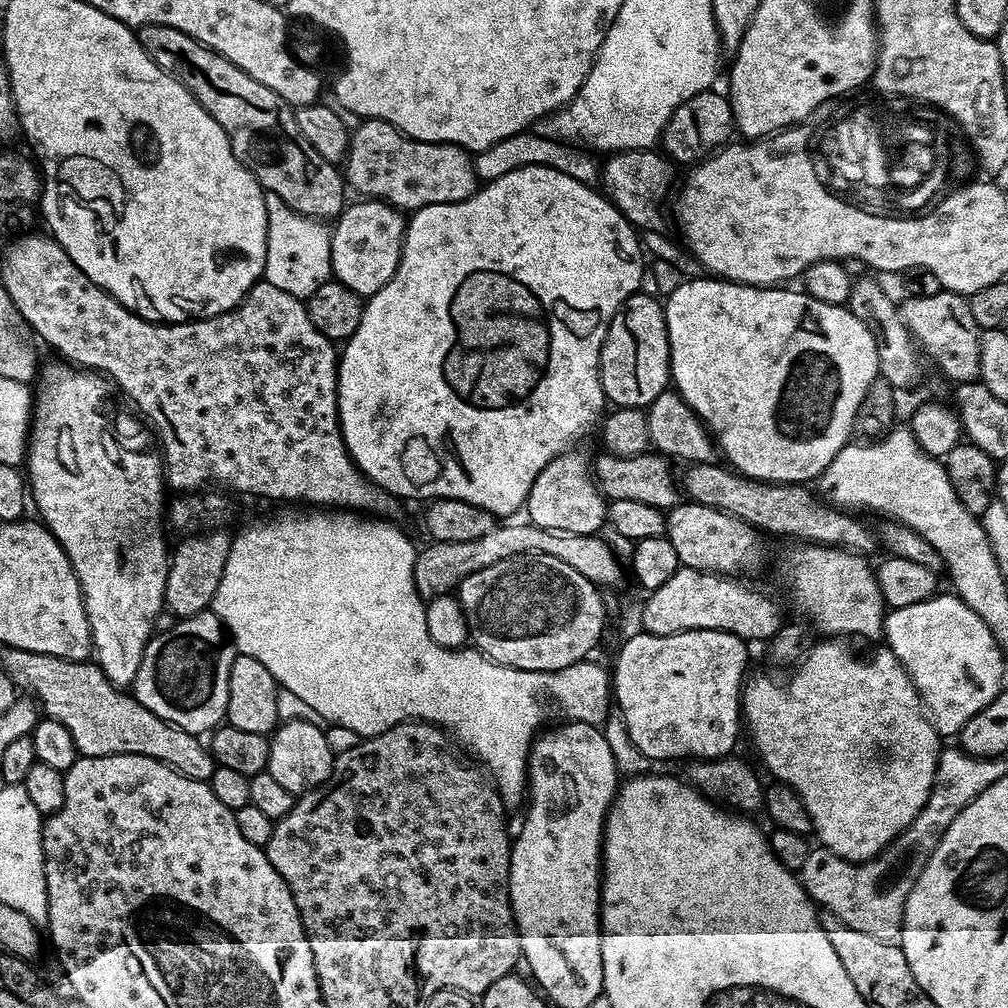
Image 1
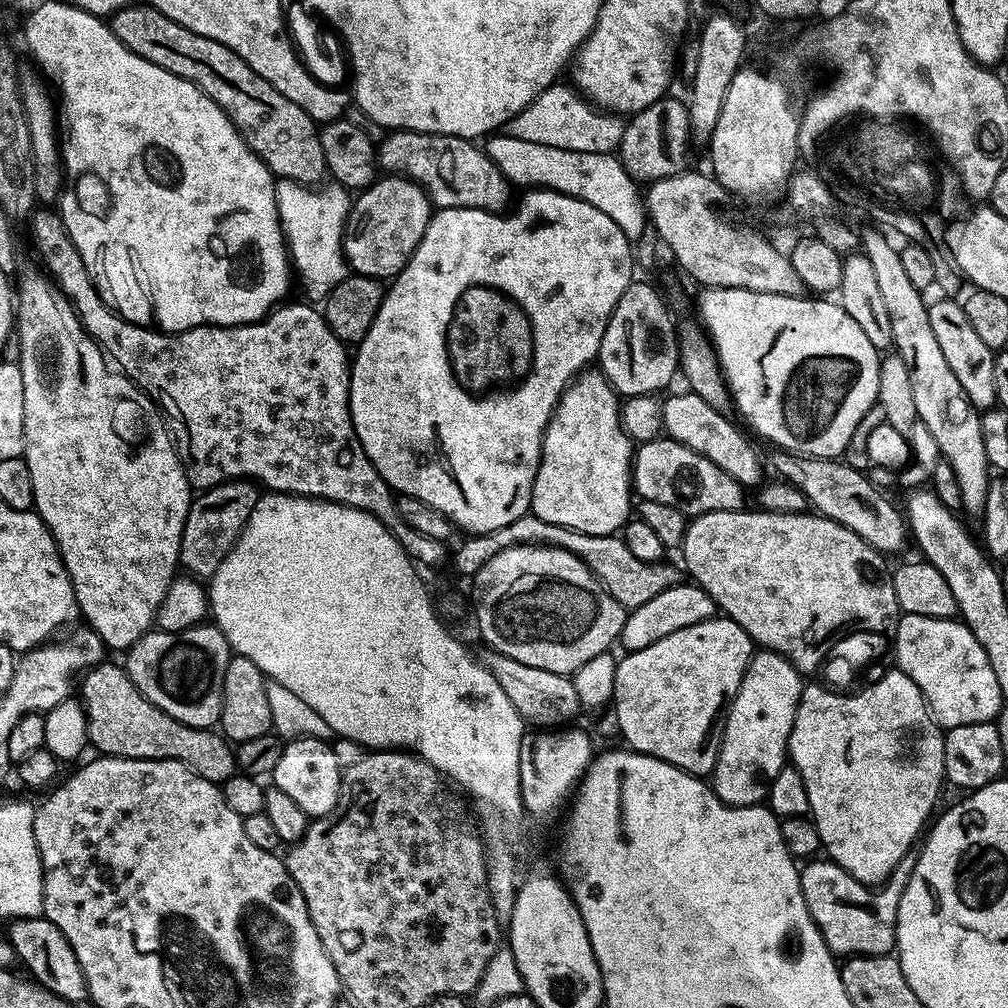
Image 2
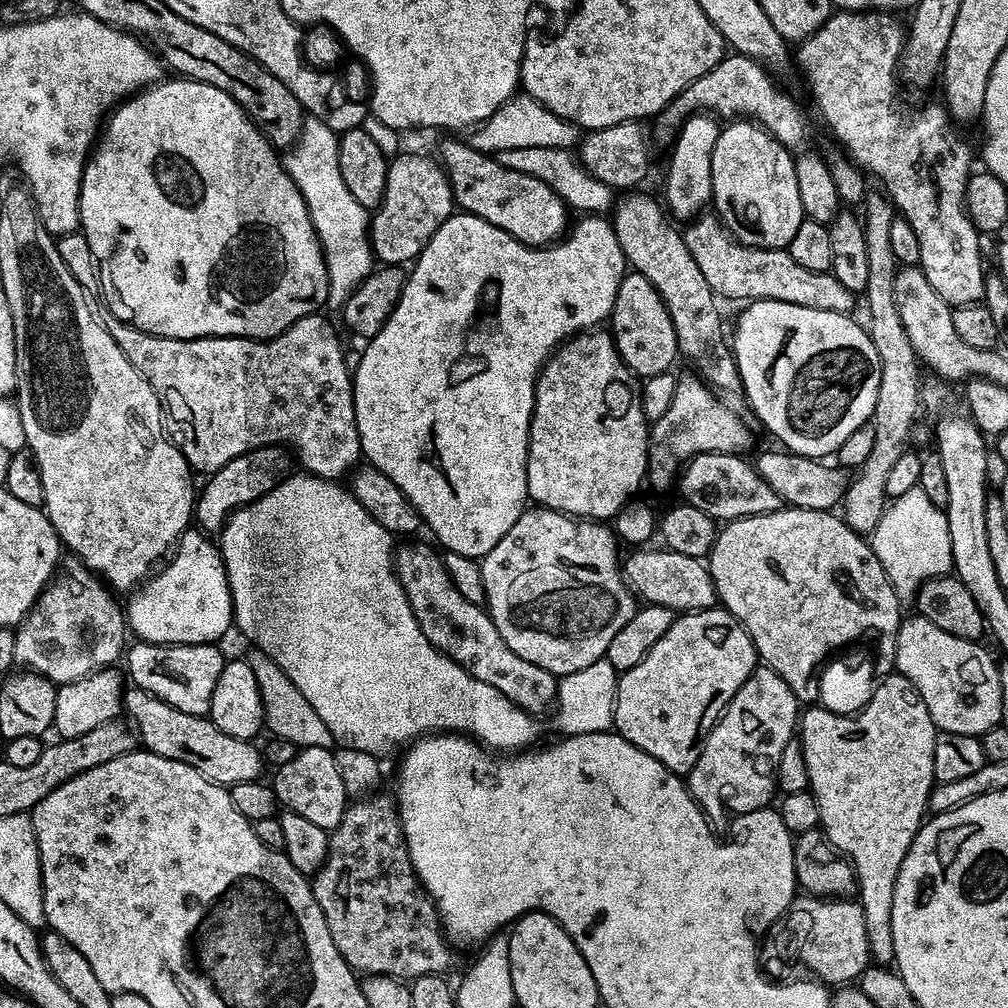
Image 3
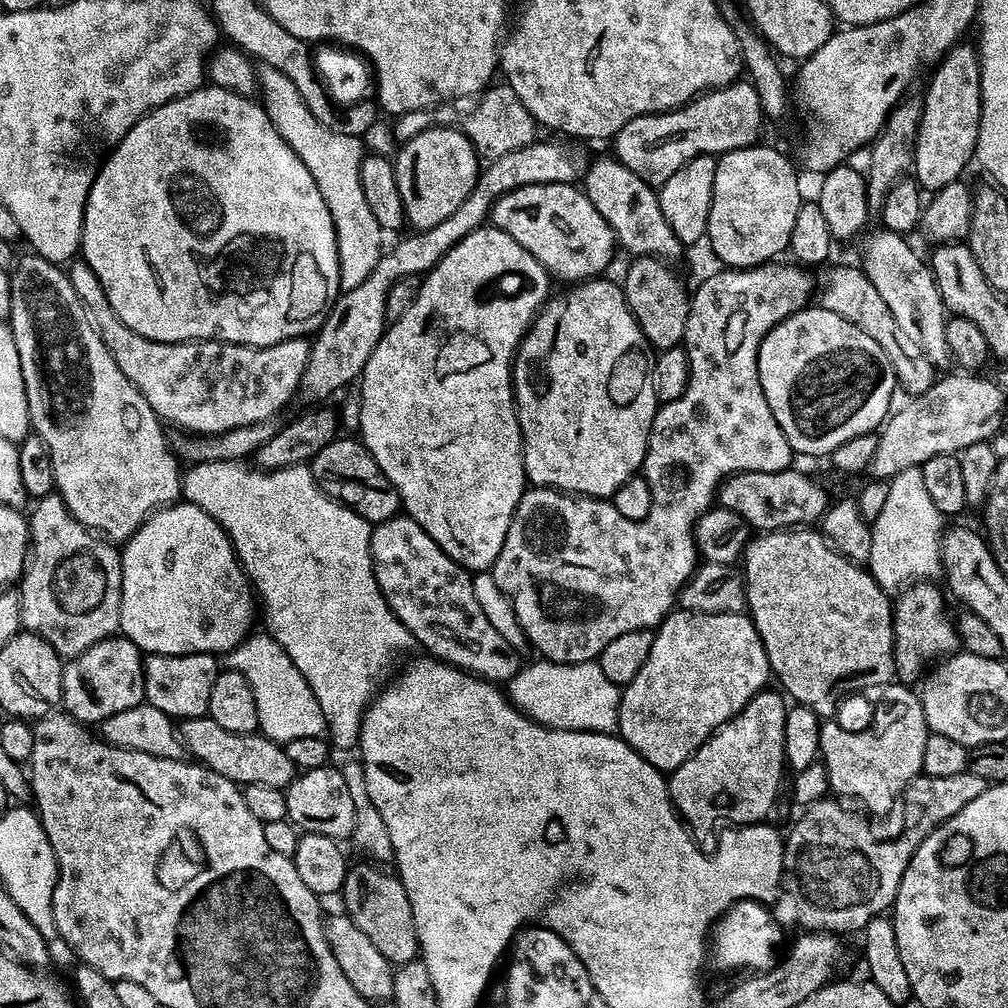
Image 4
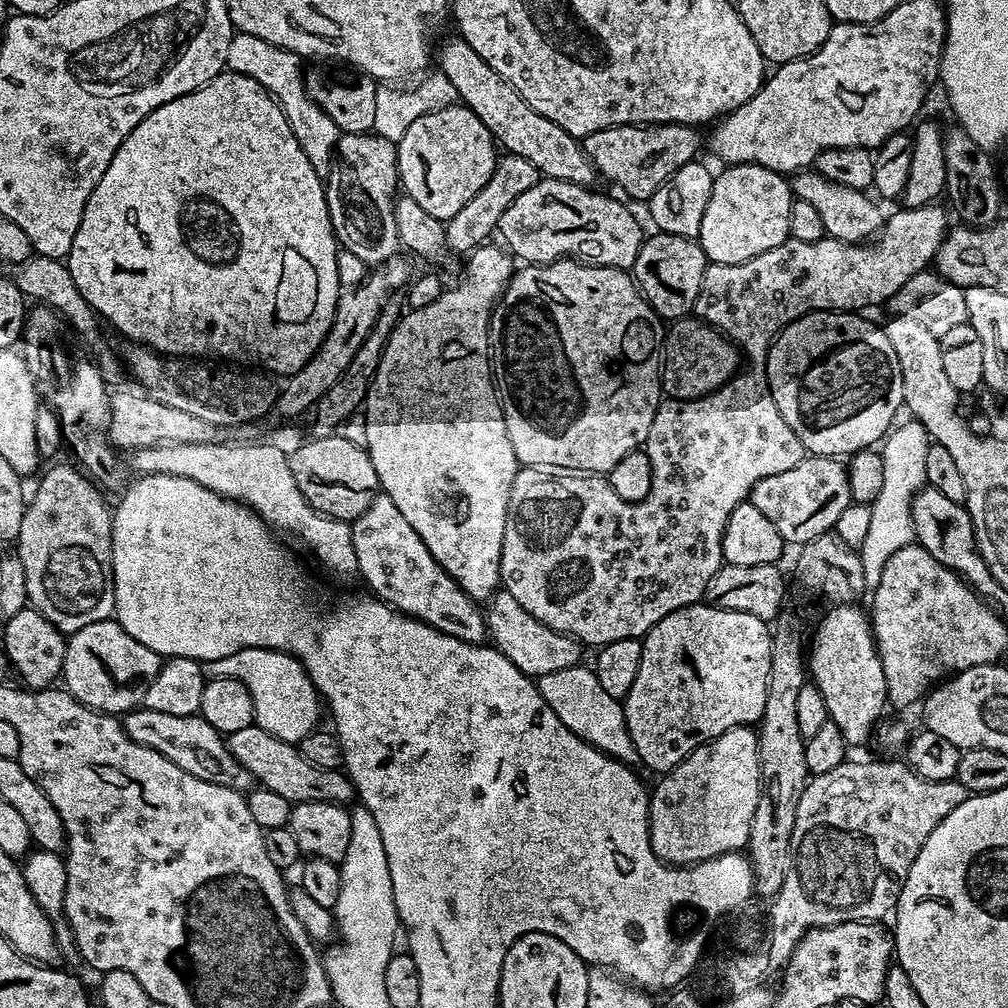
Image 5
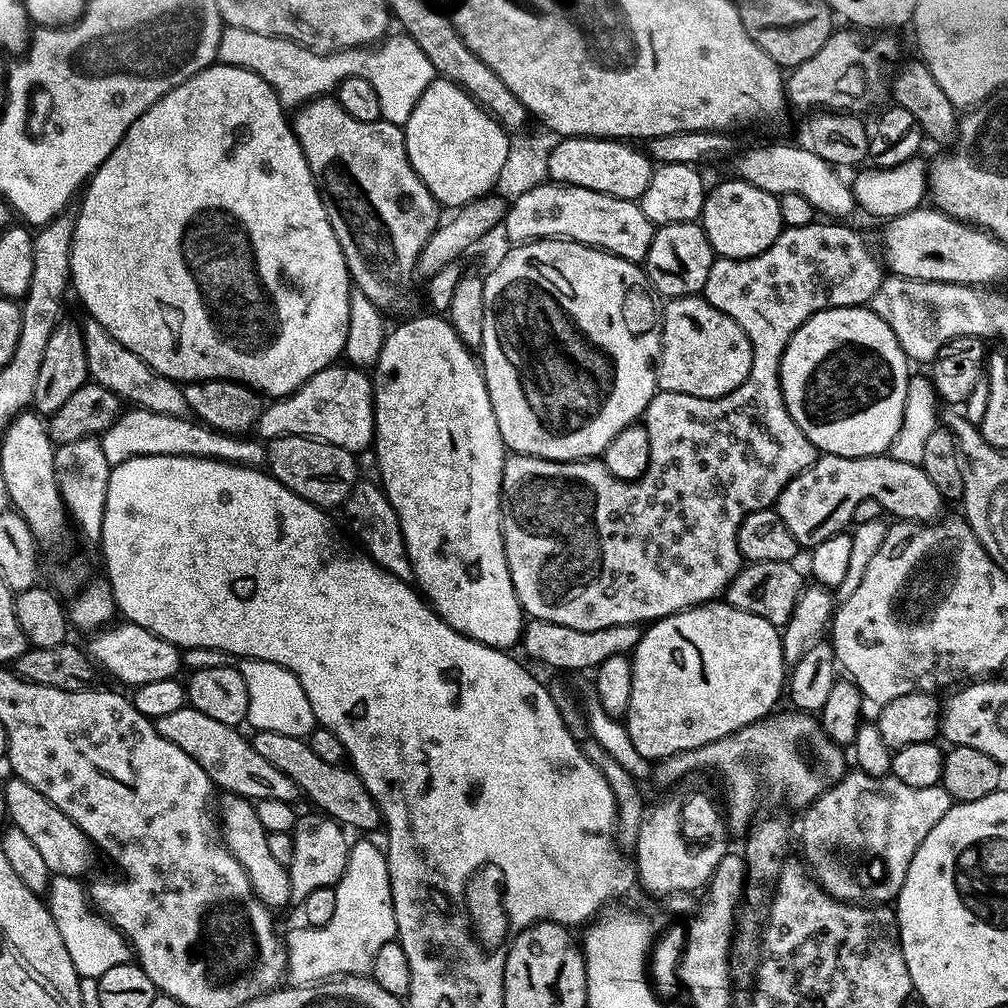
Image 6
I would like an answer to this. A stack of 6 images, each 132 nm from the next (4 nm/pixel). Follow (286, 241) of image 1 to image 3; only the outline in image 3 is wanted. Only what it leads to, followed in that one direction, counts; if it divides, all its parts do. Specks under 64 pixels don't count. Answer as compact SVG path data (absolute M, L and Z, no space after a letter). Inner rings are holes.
M305 119L300 127L300 139L292 145L286 156L286 167L290 178L298 186L302 198L308 207L310 222L320 240L320 249L324 252L326 274L328 275L329 309L343 309L344 303L354 294L358 285L374 270L372 242L368 238L370 227L369 209L358 206L354 194L338 190L338 176L335 171L324 169L320 161L320 121Z

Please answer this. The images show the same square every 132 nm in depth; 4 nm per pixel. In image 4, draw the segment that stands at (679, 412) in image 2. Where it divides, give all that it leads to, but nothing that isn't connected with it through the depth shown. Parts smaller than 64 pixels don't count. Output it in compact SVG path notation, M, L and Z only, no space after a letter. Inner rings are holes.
M980 374L960 375L964 376L937 379L921 396L911 397L905 408L897 407L885 419L870 469L875 479L888 480L902 470L920 467L934 454L958 454L974 442L991 441L997 434L1005 396L1000 385L992 378L983 380Z

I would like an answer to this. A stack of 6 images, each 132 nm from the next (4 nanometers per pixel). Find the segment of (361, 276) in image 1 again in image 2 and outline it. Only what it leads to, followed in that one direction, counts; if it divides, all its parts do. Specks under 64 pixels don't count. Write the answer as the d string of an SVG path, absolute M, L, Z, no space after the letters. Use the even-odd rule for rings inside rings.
M384 174L373 180L371 186L353 199L348 221L344 223L344 259L348 261L349 269L355 275L369 276L371 280L381 282L396 277L414 254L418 242L422 242L422 234L426 234L426 226L432 221L433 211L434 205L428 193L408 177Z

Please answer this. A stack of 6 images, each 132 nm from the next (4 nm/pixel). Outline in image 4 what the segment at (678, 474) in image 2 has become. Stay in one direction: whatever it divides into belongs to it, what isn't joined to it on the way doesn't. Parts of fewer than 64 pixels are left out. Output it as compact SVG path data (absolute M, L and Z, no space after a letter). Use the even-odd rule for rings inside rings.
M736 472L718 489L719 507L734 510L747 522L749 529L760 532L791 530L812 526L829 509L828 492L804 472Z

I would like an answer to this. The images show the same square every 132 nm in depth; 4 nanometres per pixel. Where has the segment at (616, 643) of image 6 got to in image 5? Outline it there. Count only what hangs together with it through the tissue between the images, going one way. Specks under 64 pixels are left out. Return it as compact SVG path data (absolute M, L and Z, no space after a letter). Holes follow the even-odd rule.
M503 590L493 592L492 599L487 601L486 632L494 647L502 654L506 654L506 658L510 658L510 662L514 662L514 666L518 666L518 670L522 670L525 676L539 678L546 674L554 674L554 670L575 668L581 663L582 645L579 640L567 636L564 632L555 632L550 626L538 622L538 618L534 618L534 614L522 610L522 606L518 603L518 598L514 598L514 594Z

